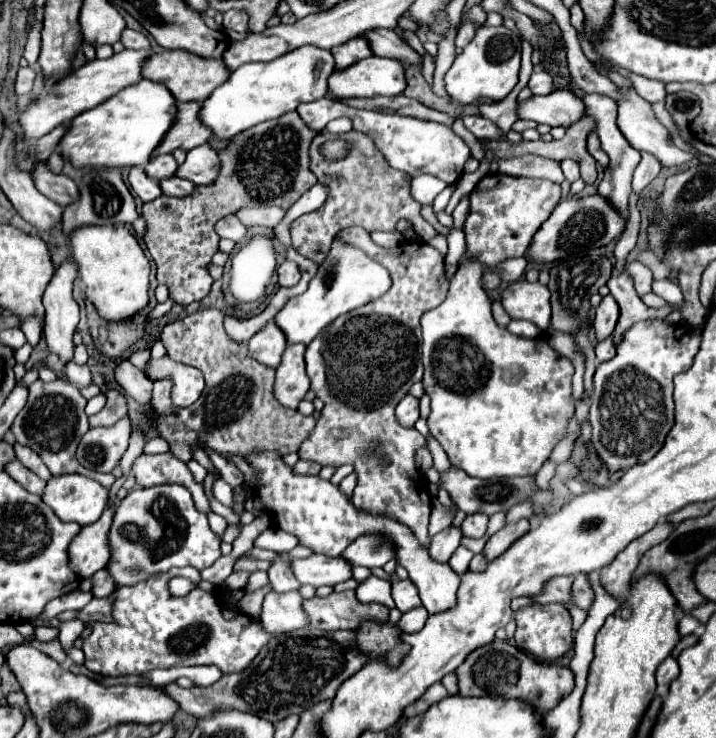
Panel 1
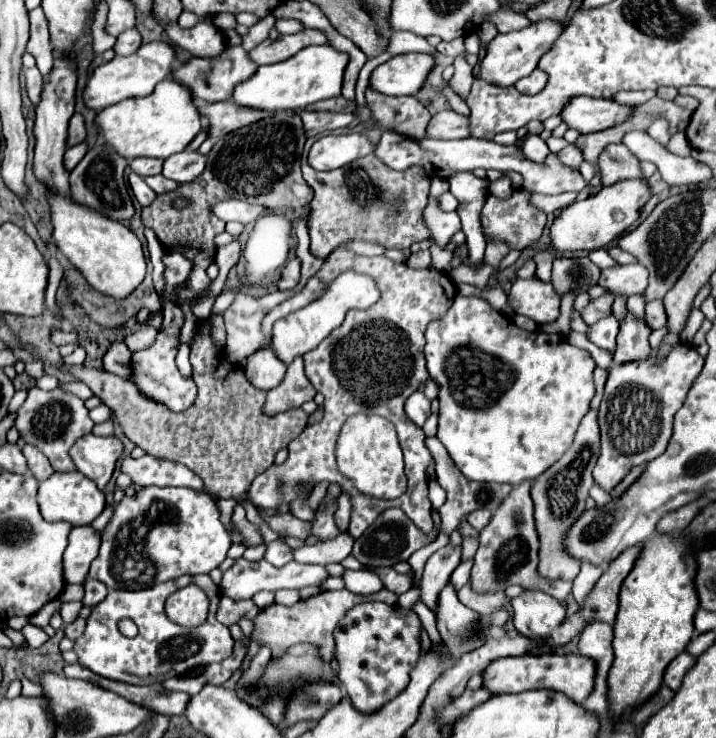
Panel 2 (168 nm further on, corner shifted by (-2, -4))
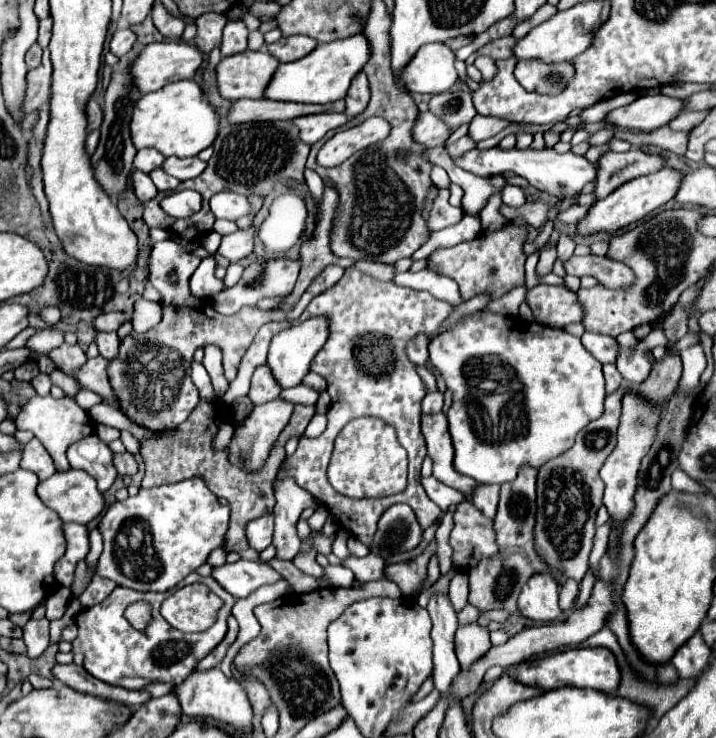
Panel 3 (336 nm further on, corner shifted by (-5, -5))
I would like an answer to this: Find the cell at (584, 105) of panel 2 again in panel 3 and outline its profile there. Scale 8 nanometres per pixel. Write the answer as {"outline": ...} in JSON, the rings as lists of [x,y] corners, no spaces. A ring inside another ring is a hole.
{"outline":[[[647,94],[639,96],[629,106],[613,110],[605,120],[611,124],[617,124],[621,128],[639,130],[639,132],[651,132],[661,126],[667,126],[671,120],[681,116],[685,112],[685,100],[683,98],[671,98],[663,94]]]}

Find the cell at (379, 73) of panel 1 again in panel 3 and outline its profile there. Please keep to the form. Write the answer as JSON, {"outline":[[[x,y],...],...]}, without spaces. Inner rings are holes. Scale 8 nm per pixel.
{"outline":[[[447,44],[421,46],[405,66],[403,82],[409,92],[439,94],[449,90],[457,82],[455,52]]]}

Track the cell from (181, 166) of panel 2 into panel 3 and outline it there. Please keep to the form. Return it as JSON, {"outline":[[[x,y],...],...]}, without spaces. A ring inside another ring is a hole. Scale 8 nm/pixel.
{"outline":[[[195,156],[195,158],[165,158],[161,168],[169,176],[175,176],[179,180],[189,180],[189,178],[199,176],[205,170],[205,166],[207,166],[207,162],[203,162]]]}

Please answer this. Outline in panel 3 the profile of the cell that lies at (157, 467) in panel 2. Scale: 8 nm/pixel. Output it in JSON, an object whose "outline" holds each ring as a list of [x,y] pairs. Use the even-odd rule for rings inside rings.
{"outline":[[[129,452],[113,454],[113,464],[115,464],[119,476],[133,476],[137,472],[137,462],[135,462],[133,454],[129,454]]]}

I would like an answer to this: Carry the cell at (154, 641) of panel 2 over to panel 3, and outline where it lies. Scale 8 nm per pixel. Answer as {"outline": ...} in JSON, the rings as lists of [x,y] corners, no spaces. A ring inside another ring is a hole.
{"outline":[[[193,572],[183,580],[183,584],[193,582],[205,582],[213,590],[213,594],[217,594],[223,600],[223,608],[219,610],[217,622],[205,632],[185,634],[169,626],[159,614],[159,606],[165,600],[165,592],[135,592],[117,586],[101,604],[83,608],[77,614],[79,636],[73,640],[73,654],[83,654],[83,668],[97,680],[107,682],[111,686],[121,686],[127,690],[141,690],[149,682],[165,682],[171,686],[179,686],[191,674],[197,662],[205,658],[223,640],[227,632],[227,616],[235,604],[235,598],[229,592],[225,592],[211,576],[203,578]],[[137,600],[147,600],[153,606],[153,620],[145,632],[137,632],[123,616],[125,608]]]}

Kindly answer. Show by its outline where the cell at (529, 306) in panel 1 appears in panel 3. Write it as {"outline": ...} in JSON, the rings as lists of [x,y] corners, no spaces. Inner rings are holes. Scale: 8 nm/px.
{"outline":[[[539,284],[527,292],[527,304],[539,324],[565,328],[567,324],[583,320],[583,306],[575,292],[565,286]]]}

